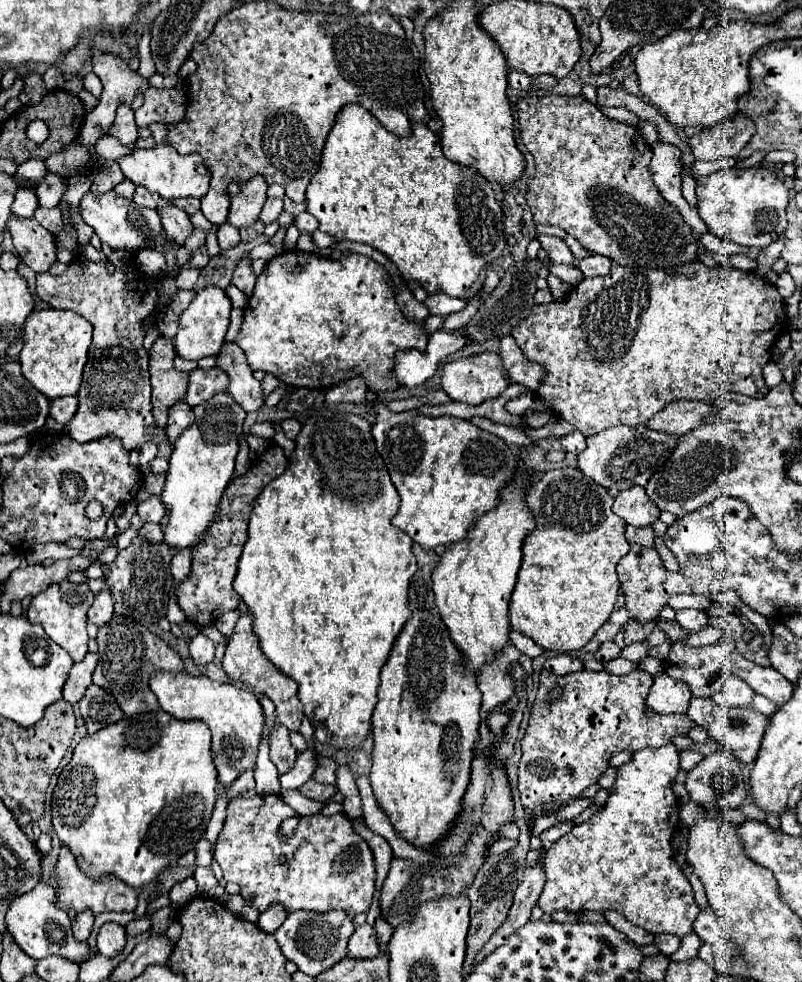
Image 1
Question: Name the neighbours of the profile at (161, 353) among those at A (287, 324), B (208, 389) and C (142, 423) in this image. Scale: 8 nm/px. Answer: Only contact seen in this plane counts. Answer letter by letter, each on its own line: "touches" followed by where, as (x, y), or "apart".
A: apart
B: touches (187, 385)
C: touches (151, 393)

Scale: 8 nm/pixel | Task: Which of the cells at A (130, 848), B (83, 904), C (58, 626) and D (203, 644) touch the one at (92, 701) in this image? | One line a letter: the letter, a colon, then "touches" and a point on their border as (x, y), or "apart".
A: touches (104, 727)
B: apart
C: apart
D: apart

